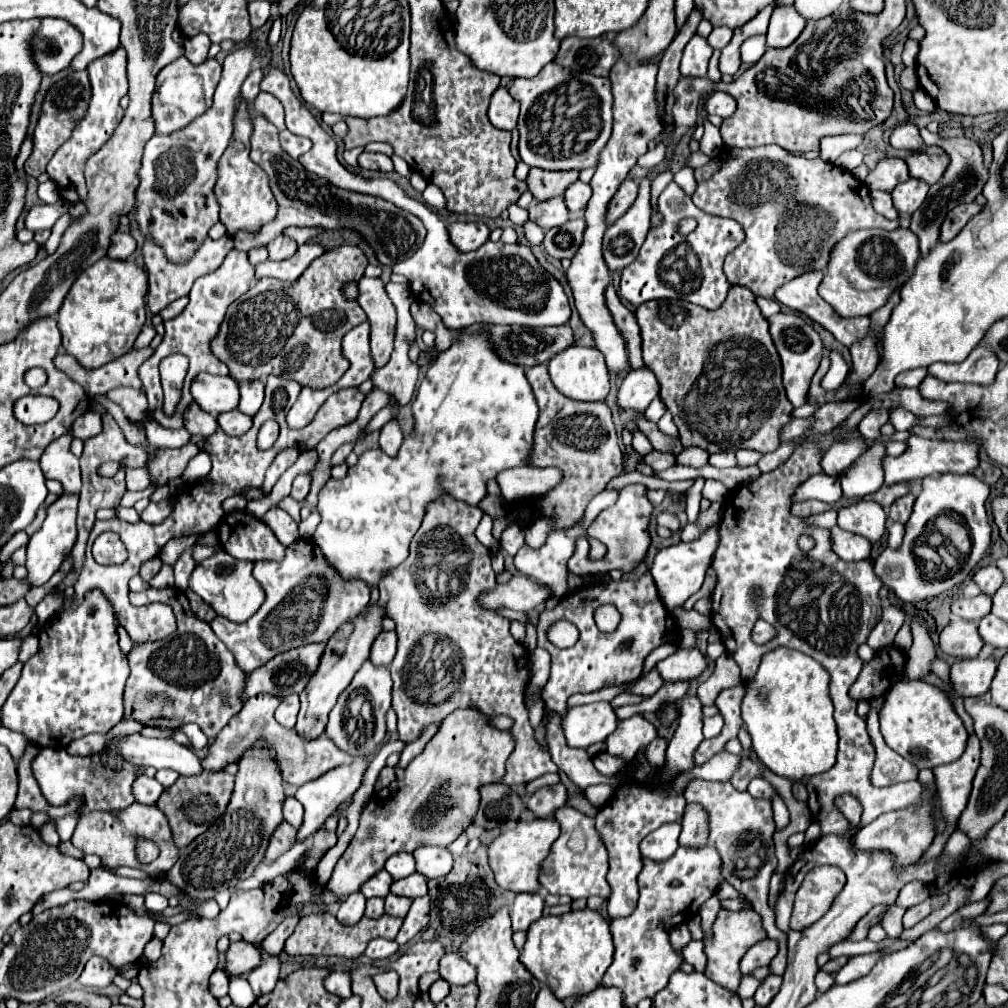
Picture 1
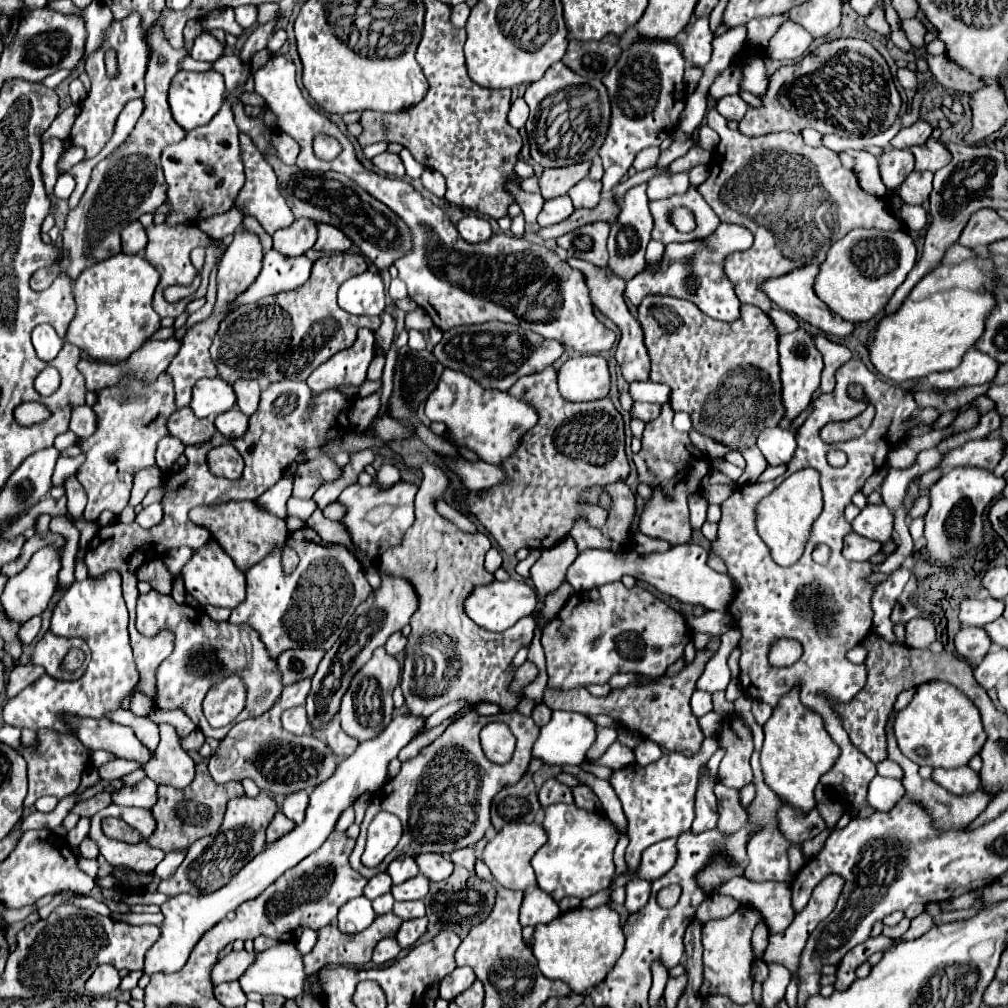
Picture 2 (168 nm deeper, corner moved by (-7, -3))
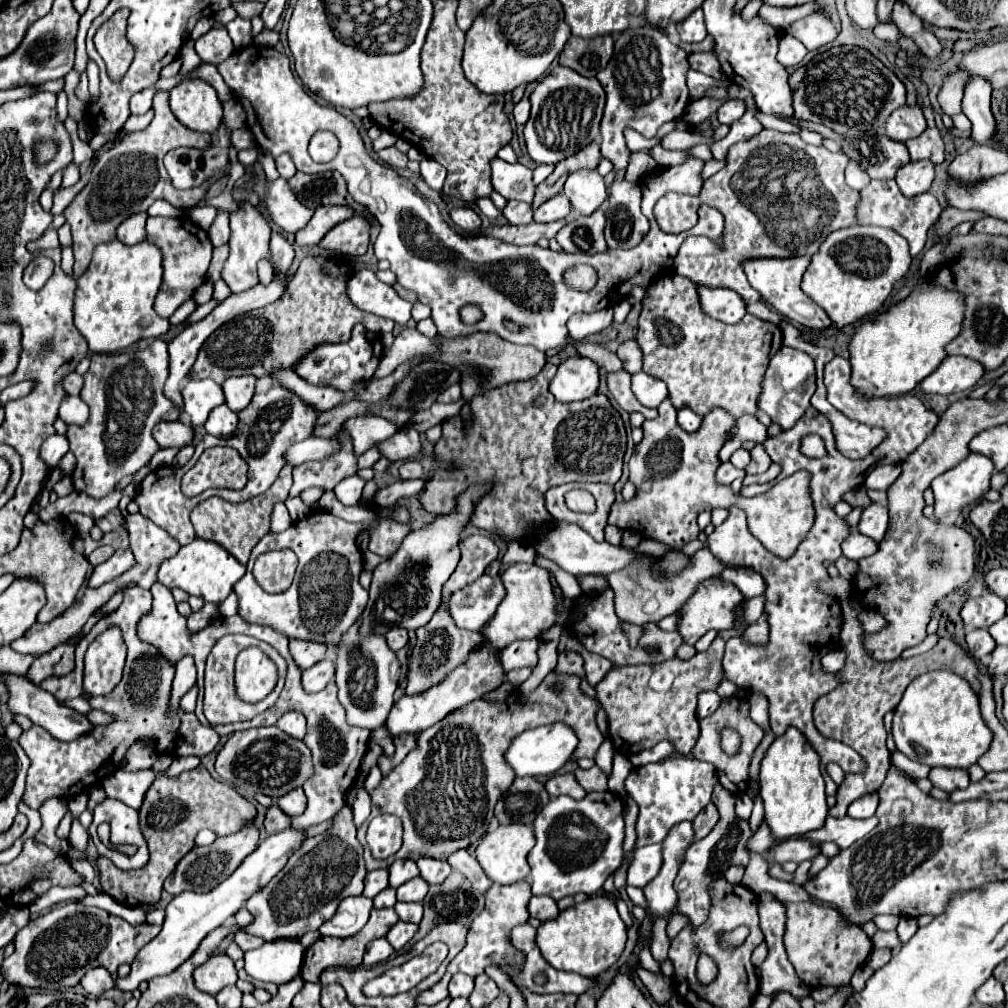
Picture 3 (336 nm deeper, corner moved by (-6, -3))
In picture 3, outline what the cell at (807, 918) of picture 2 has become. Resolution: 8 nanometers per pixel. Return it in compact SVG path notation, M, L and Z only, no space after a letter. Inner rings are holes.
M813 903L787 905L785 949L799 979L807 987L843 987L849 985L855 969L867 961L873 945L861 927L849 925L835 909L825 909Z

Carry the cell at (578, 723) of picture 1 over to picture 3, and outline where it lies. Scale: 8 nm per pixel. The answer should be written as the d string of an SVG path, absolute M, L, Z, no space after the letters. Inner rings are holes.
M553 723L553 725L529 729L529 731L521 733L519 737L515 737L505 753L505 761L513 769L515 777L553 775L557 769L561 769L569 761L575 747L577 747L577 737L575 737L573 729L569 729L567 725L561 725L561 723Z

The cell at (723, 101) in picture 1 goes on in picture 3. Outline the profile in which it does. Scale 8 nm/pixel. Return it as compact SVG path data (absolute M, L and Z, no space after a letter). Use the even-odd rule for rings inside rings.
M727 101L727 103L719 109L717 119L719 119L719 123L731 125L733 121L741 119L743 113L745 113L745 103L743 103L743 101Z

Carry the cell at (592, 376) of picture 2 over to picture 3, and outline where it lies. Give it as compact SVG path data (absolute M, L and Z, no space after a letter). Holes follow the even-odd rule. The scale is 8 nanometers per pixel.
M585 357L565 359L551 379L551 393L561 403L589 399L599 387L599 367Z

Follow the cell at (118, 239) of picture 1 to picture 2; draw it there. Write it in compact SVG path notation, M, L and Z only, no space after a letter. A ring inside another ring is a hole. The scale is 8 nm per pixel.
M136 221L136 223L130 223L124 231L122 231L122 251L126 255L138 255L144 251L146 247L146 231L144 227Z

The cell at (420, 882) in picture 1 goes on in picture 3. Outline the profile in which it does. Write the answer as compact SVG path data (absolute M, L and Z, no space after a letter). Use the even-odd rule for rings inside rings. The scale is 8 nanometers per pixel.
M415 877L397 889L397 899L399 901L423 901L427 895L427 889L429 885L421 877Z

